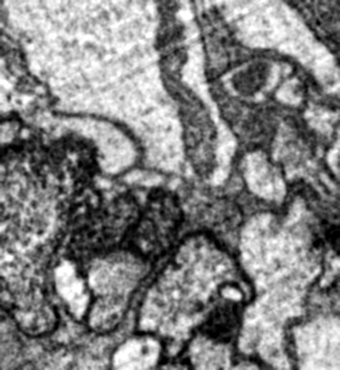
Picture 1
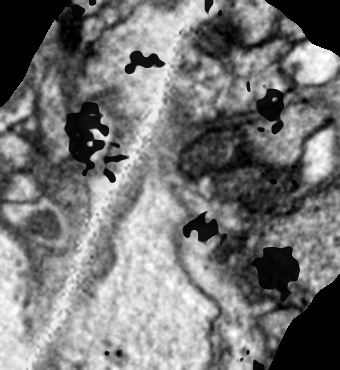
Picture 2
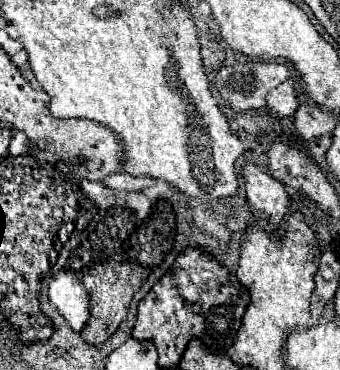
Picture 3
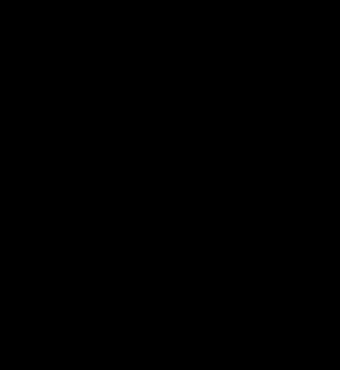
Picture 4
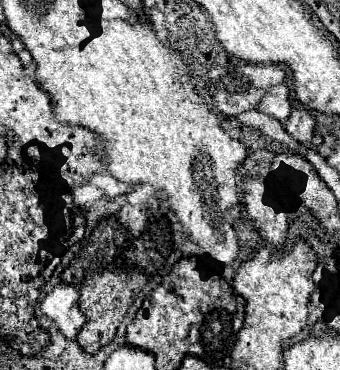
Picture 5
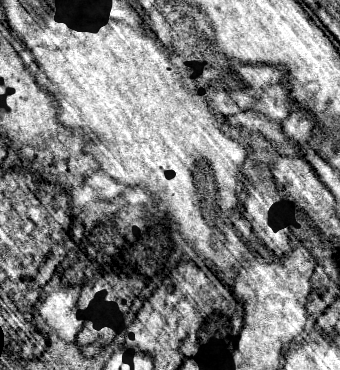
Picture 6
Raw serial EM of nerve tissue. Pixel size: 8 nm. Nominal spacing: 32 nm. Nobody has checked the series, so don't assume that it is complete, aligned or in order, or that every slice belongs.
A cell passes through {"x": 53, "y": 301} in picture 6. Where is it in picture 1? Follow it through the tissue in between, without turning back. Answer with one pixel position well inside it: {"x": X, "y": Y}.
{"x": 69, "y": 284}

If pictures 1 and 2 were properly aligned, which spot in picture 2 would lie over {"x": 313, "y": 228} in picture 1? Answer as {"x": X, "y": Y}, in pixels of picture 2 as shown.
{"x": 82, "y": 68}

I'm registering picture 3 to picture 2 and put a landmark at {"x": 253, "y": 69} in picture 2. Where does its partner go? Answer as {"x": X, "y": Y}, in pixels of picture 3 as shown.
{"x": 176, "y": 321}

